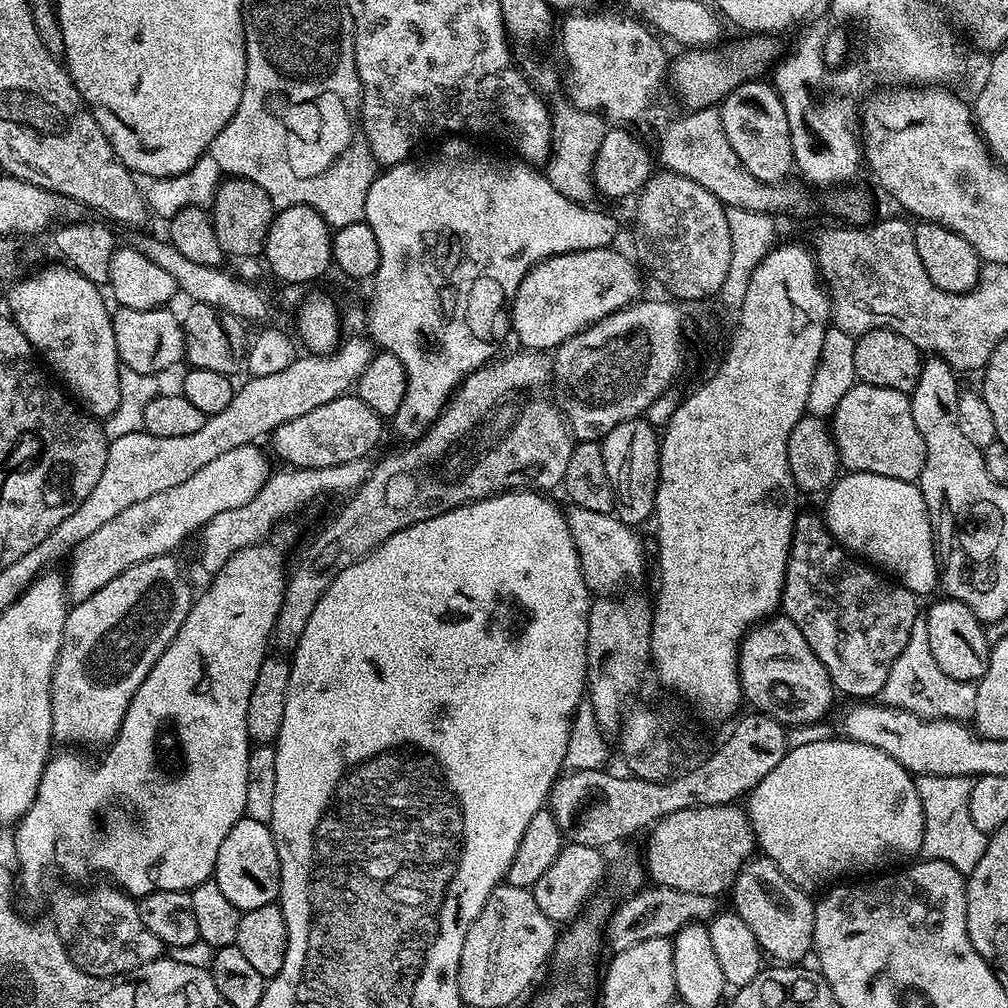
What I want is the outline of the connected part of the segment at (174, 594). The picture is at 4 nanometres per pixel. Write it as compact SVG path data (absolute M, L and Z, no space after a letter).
M169 554L167 556L155 556L146 562L138 562L138 566L130 566L130 570L118 574L118 578L114 578L114 582L106 582L106 586L102 586L102 590L90 594L90 598L73 603L69 607L66 626L62 634L62 646L52 675L52 734L57 741L65 740L68 743L65 745L68 746L84 746L80 744L107 746L112 743L113 738L118 734L122 718L126 714L138 686L142 686L142 682L146 678L146 674L150 674L154 662L158 662L158 658L166 650L168 643L178 634L186 614L192 608L194 591L192 592L191 586L188 585L188 580L184 577L184 572L180 569L180 564L175 560L176 558L175 555Z

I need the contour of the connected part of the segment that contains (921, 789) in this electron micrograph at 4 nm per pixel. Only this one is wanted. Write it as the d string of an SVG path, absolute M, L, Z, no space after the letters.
M956 775L916 776L916 789L923 810L923 846L925 859L945 861L965 876L971 873L988 845L987 833L975 826L970 818L969 796L973 779Z

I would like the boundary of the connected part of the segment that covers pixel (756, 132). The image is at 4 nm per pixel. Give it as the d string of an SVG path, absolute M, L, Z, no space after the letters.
M757 78L739 84L719 105L722 126L726 130L726 138L730 138L730 146L734 146L734 154L742 158L742 166L767 184L778 184L787 181L788 171L794 168L792 158L792 135L790 122L786 122L786 106L782 106L782 98L771 83Z

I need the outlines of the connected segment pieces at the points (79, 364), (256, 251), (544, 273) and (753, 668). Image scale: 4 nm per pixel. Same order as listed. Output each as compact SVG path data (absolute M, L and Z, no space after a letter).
M61 266L61 268L43 268L44 267L41 267L39 270L33 271L31 274L15 281L15 283L9 287L12 289L8 292L9 309L7 308L7 311L10 313L13 322L22 330L22 334L26 334L26 338L31 342L33 349L35 349L37 353L42 354L43 363L47 365L49 369L52 367L53 370L68 383L69 389L67 388L67 391L75 397L79 407L83 409L83 411L87 412L88 415L93 418L107 418L110 415L114 415L120 406L120 369L122 365L118 358L118 350L114 346L114 326L112 325L112 312L110 311L110 307L108 308L109 301L106 299L106 296L106 301L104 301L104 296L100 293L103 292L101 285L90 282L83 274L74 271L73 268L67 266Z
M241 176L221 179L216 196L210 205L214 234L218 234L218 246L222 246L225 257L257 256L264 251L264 243L272 225L274 209L270 194L254 182Z
M609 246L607 248L591 248L590 250L582 250L581 252L567 252L561 256L549 256L546 260L541 260L540 263L534 265L522 278L522 282L516 288L516 295L512 298L510 305L510 332L516 340L521 349L524 350L555 350L560 347L562 342L566 342L572 336L577 336L584 328L590 327L596 323L597 320L606 318L610 314L614 314L620 308L625 308L628 304L634 304L641 299L642 292L640 292L640 274L641 269L637 267L631 260L627 260L620 252L615 252L615 247Z
M773 614L759 624L753 624L744 635L740 644L740 691L743 699L752 703L751 707L763 716L769 716L785 726L799 726L802 724L815 724L823 721L824 715L832 708L834 689L832 679L826 666L810 650L810 642L802 638L802 630L790 622L790 618L783 614Z

